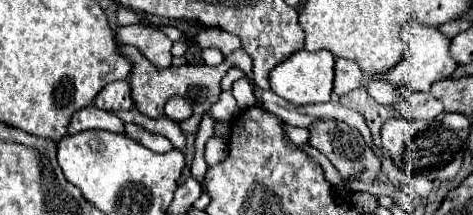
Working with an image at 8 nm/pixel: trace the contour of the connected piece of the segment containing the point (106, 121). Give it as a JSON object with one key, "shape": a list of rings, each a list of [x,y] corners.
{"shape":[[[89,105],[89,107],[79,109],[73,115],[71,125],[69,125],[69,133],[71,135],[81,133],[81,131],[87,131],[87,129],[105,129],[105,131],[125,133],[123,121],[117,115],[113,115],[109,111],[103,111],[103,109],[97,109],[95,105]]]}

